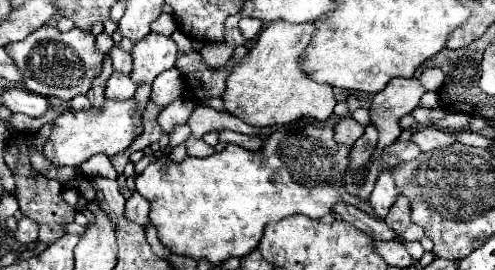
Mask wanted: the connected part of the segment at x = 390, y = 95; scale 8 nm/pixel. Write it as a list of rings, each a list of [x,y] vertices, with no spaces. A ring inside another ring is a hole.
[[[394,78],[388,82],[388,86],[382,92],[374,96],[370,118],[380,136],[370,162],[380,158],[384,148],[398,140],[398,136],[402,134],[400,118],[410,114],[414,108],[418,108],[418,102],[424,92],[426,92],[424,86],[416,78],[408,78],[408,80]]]

